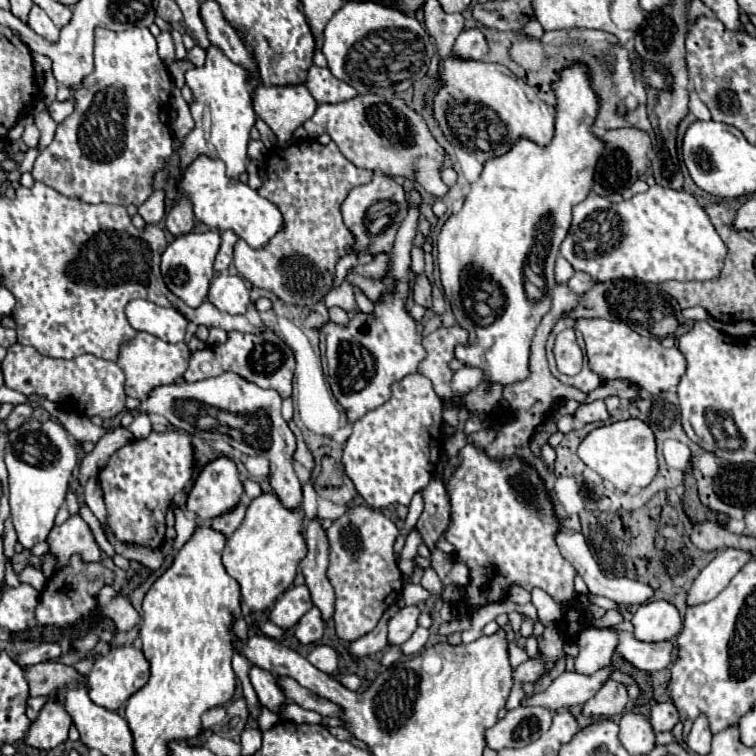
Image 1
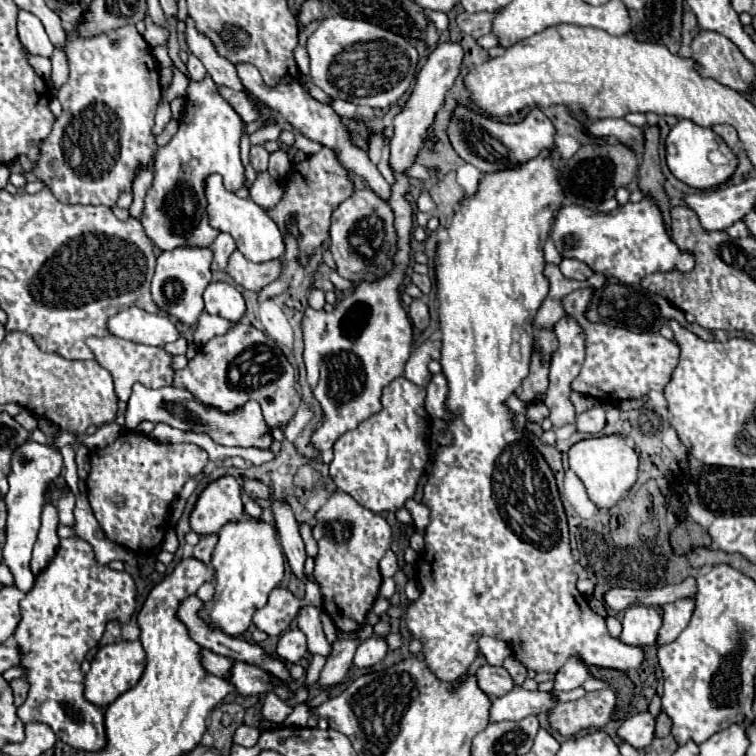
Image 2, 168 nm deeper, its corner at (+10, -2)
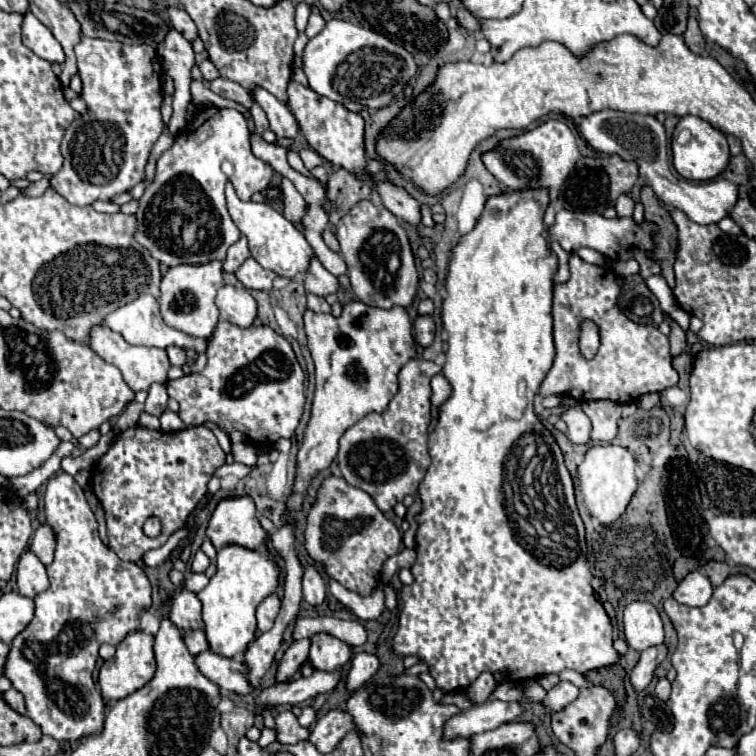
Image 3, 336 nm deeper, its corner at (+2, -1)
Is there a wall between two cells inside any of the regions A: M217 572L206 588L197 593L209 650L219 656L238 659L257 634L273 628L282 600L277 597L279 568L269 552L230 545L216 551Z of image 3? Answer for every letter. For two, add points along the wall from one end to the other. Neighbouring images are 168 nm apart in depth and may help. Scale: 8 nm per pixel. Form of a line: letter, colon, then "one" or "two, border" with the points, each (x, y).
A: two, border (274, 593), (268, 595), (255, 608), (255, 621), (258, 633)

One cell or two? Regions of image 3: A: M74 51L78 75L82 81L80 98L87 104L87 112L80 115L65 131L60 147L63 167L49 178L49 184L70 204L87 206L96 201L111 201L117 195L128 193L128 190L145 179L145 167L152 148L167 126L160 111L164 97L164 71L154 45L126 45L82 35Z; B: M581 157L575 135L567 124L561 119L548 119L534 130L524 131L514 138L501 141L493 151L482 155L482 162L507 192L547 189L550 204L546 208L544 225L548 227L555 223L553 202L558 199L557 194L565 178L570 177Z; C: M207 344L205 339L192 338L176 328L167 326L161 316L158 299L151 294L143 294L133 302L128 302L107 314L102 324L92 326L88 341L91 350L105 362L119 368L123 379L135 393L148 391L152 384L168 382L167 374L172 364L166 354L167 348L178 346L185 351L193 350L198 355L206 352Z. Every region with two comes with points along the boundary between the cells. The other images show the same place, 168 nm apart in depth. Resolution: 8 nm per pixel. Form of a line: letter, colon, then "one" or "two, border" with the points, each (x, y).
A: one
B: one
C: two, border (103, 323), (130, 343), (165, 349)

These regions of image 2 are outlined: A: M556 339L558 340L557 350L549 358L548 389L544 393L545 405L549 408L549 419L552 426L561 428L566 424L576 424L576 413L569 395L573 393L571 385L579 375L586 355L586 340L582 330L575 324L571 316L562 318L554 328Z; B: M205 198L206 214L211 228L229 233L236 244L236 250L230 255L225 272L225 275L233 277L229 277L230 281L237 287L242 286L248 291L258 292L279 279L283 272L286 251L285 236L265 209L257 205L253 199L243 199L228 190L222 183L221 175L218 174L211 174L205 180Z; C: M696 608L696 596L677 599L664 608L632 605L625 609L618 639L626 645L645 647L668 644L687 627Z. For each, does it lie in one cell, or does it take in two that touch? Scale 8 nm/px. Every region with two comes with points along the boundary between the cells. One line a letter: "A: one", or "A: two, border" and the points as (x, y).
A: one
B: two, border (236, 250), (253, 262), (283, 258)
C: two, border (660, 610), (662, 623), (656, 637), (656, 643)

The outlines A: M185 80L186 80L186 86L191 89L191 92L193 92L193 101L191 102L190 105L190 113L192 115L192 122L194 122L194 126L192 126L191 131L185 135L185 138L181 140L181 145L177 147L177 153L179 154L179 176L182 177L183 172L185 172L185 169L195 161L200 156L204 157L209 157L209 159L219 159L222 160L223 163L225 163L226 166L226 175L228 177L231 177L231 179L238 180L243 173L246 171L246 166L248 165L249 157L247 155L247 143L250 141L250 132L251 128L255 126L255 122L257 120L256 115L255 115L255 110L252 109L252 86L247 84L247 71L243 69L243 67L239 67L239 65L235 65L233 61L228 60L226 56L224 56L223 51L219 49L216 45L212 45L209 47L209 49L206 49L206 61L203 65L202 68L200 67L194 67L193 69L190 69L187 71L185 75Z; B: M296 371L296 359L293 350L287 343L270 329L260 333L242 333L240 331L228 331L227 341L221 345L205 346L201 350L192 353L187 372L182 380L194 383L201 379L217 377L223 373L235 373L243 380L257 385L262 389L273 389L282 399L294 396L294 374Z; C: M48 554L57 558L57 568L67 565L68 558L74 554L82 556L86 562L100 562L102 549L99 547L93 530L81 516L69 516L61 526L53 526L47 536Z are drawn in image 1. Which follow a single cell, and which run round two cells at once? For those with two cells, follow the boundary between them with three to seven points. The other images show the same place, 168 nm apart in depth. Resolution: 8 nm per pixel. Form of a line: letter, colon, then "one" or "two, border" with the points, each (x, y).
A: one
B: one
C: one

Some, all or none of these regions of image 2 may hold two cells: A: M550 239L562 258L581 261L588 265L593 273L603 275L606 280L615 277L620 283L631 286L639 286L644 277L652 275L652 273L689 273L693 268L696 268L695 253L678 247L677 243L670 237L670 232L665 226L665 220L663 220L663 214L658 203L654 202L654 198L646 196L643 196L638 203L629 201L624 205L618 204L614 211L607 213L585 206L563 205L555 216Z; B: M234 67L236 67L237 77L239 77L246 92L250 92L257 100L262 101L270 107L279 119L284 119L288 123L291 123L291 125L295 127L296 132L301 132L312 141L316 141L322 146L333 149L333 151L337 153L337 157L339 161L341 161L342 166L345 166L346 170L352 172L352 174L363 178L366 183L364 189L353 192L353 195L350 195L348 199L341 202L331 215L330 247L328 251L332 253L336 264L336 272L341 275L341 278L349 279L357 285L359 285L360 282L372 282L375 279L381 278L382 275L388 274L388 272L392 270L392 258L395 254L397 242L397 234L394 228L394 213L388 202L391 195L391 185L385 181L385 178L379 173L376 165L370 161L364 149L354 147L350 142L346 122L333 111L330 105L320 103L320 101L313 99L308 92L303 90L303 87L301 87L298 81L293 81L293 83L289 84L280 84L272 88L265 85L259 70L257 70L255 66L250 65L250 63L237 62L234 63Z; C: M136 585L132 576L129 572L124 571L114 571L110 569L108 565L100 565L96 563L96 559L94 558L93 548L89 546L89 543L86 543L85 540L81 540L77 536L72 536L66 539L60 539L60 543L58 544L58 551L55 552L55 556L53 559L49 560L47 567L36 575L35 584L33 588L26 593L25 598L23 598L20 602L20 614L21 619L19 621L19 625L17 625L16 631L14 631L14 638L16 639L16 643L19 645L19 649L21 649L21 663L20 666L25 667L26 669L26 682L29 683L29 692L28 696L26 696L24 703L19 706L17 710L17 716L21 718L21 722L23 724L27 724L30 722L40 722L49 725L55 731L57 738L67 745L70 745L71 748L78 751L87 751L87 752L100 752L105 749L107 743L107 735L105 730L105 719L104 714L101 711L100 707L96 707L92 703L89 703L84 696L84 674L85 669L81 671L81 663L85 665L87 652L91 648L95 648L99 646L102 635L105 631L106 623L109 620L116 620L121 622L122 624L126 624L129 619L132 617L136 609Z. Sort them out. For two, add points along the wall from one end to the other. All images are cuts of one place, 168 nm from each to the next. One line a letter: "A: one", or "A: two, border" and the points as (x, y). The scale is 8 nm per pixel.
A: one
B: two, border (366, 186), (377, 193), (387, 200)
C: one

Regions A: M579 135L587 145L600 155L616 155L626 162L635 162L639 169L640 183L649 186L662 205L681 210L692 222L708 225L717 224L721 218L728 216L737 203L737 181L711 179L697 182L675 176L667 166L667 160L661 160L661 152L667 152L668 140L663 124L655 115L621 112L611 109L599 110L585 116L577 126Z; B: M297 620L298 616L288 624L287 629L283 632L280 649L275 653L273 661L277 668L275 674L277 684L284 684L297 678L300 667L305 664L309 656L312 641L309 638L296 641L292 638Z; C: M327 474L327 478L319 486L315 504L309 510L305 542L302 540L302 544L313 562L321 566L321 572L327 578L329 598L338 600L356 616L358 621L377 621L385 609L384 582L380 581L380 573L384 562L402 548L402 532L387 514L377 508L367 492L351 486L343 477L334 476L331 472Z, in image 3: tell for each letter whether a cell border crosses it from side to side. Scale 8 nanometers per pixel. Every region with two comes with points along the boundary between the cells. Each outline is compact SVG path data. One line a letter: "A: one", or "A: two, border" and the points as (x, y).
A: one
B: two, border (295, 641), (282, 654), (277, 666)
C: two, border (327, 579), (335, 579), (348, 589), (363, 595), (370, 593), (380, 581)

